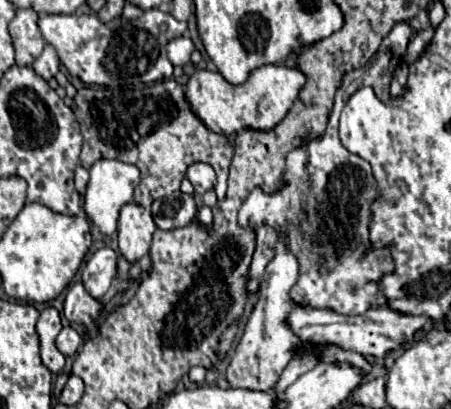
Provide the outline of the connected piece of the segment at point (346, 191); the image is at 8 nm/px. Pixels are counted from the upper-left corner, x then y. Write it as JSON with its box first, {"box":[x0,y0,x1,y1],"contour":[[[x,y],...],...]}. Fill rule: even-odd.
{"box":[238,24,412,314],"contour":[[[396,24],[382,40],[376,60],[372,60],[364,72],[360,68],[344,76],[336,92],[326,134],[288,154],[290,168],[286,170],[286,186],[276,194],[264,194],[260,188],[254,188],[238,212],[238,224],[244,228],[256,230],[260,226],[272,226],[276,232],[284,234],[288,250],[300,264],[298,282],[290,290],[290,298],[300,306],[330,308],[338,314],[364,314],[374,306],[388,306],[378,282],[384,274],[394,272],[392,252],[386,246],[374,248],[368,234],[372,222],[370,204],[378,198],[378,182],[370,164],[342,146],[338,138],[338,118],[348,98],[362,86],[374,88],[382,102],[390,100],[390,78],[406,52],[410,36],[412,30],[408,24]],[[310,148],[318,148],[318,156],[322,156],[318,158],[316,182],[312,182],[308,170]]]}

